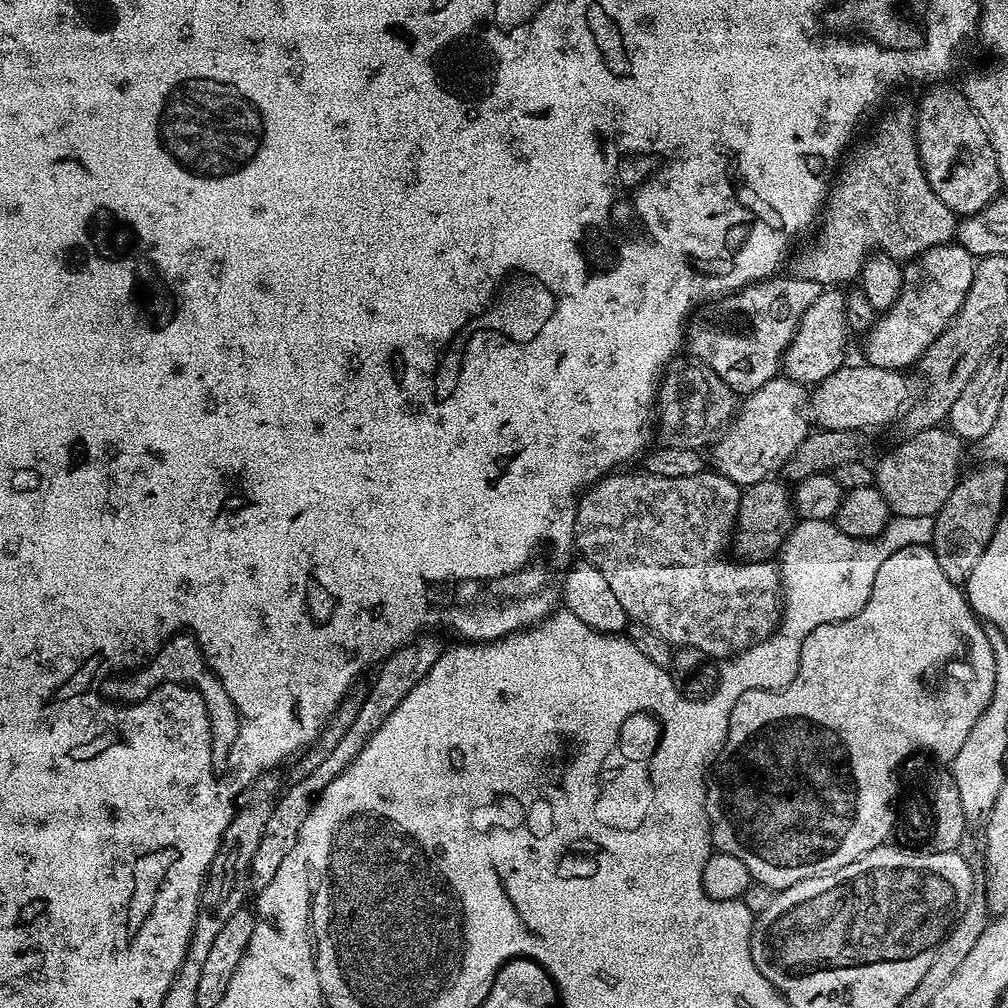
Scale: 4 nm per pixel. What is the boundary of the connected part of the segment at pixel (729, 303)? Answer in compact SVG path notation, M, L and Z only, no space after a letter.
M795 274L784 275L750 284L731 296L723 296L693 315L687 325L686 336L696 355L693 357L714 370L714 374L738 394L758 390L758 386L766 386L766 382L781 375L784 351L794 338L798 322L802 314L810 310L810 302L814 302L822 291L818 282L804 280Z

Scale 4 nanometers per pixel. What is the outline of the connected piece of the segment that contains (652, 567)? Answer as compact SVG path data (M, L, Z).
M620 470L615 474L605 476L603 480L592 485L580 497L576 506L576 543L574 548L579 555L580 552L584 555L581 557L587 563L596 567L598 574L602 574L602 578L606 578L610 590L614 593L614 598L618 598L622 610L626 610L629 621L641 629L648 629L655 636L661 636L676 648L702 650L702 654L713 658L721 658L720 656L735 658L746 649L770 638L780 627L782 615L782 581L779 567L772 562L741 562L739 559L736 561L728 557L728 544L730 548L740 518L741 485L730 482L730 478L721 476L715 470L705 470L690 478L662 478L658 474L650 474L647 470L628 471L632 470Z

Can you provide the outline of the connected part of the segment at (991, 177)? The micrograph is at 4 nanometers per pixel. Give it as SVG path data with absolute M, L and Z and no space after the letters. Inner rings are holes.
M934 86L925 91L928 93L921 98L920 108L915 109L916 141L930 190L946 202L951 212L963 218L981 212L1001 195L1000 171L990 138L986 138L986 130L982 130L982 122L978 122L963 91L959 87L944 87L948 86Z

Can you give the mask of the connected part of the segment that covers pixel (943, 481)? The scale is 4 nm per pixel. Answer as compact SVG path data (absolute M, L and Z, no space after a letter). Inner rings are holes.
M947 427L911 433L893 452L888 452L874 468L874 487L886 498L892 516L906 518L935 518L946 506L946 498L960 480L960 447L962 441Z

